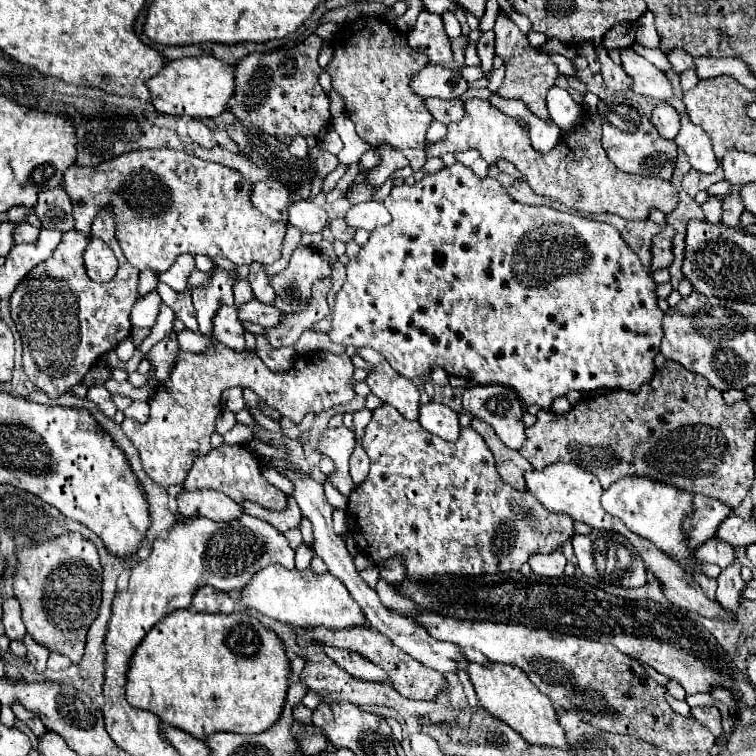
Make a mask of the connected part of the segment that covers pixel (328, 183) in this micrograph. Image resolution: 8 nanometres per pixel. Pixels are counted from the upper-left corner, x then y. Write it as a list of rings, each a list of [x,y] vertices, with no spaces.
[[[339,164],[339,166],[325,178],[325,182],[323,182],[323,186],[321,186],[321,192],[323,192],[323,194],[327,194],[327,192],[331,192],[331,190],[335,188],[335,184],[339,182],[339,178],[345,174],[345,168],[347,168],[347,166],[341,166],[341,164]]]

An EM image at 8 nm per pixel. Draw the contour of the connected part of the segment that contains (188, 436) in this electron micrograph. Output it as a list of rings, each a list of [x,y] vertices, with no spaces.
[[[215,342],[215,350],[205,352],[205,354],[193,354],[193,352],[179,350],[179,354],[175,356],[171,376],[165,382],[157,384],[155,396],[149,400],[149,406],[151,406],[149,420],[145,424],[141,424],[141,422],[125,418],[121,424],[124,433],[133,442],[139,456],[143,458],[143,468],[151,480],[155,480],[157,484],[161,484],[165,488],[173,486],[173,484],[183,484],[183,478],[187,478],[195,458],[199,458],[211,450],[209,438],[215,430],[215,420],[221,414],[221,394],[223,394],[223,390],[233,388],[233,386],[251,388],[269,406],[273,406],[283,416],[287,416],[299,424],[305,418],[305,414],[309,414],[309,412],[319,414],[331,406],[347,404],[351,400],[351,396],[353,396],[353,362],[351,362],[351,356],[347,356],[347,354],[337,356],[331,352],[323,352],[319,356],[313,356],[307,360],[299,358],[289,372],[271,372],[269,368],[265,368],[265,364],[261,362],[261,358],[255,352],[253,354],[245,354],[245,352],[237,354],[233,350],[227,350],[221,342]]]

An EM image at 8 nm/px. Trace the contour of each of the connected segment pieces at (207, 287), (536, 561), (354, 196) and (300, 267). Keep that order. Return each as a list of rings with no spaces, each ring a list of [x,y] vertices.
[[[215,268],[211,282],[201,284],[191,292],[201,332],[211,334],[211,314],[215,314],[215,310],[221,304],[233,304],[235,280],[237,280],[237,272],[229,272],[225,268]]]
[[[557,550],[555,554],[533,554],[529,558],[529,566],[533,570],[533,574],[537,576],[547,576],[547,578],[555,578],[555,576],[563,576],[565,570],[565,556],[561,550]]]
[[[355,182],[351,188],[353,188],[353,190],[349,190],[351,194],[347,194],[349,196],[349,204],[359,204],[359,202],[369,200],[369,194],[373,190],[373,188],[369,188],[365,184],[359,184],[359,182]]]
[[[307,246],[295,248],[289,266],[271,280],[271,286],[275,290],[273,306],[283,310],[285,314],[305,310],[305,306],[311,300],[313,284],[329,276],[331,266],[315,248]]]

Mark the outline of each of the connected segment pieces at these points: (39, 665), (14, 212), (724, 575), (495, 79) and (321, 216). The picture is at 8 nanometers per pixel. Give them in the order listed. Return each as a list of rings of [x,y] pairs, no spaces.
[[[25,634],[23,642],[27,646],[27,658],[29,658],[29,662],[37,668],[37,672],[43,672],[45,664],[47,664],[47,658],[49,658],[49,650],[45,646],[37,644],[29,634]]]
[[[15,206],[15,208],[11,208],[7,214],[9,214],[9,222],[15,222],[15,224],[19,224],[19,222],[31,222],[33,226],[39,228],[39,218],[35,218],[33,208]]]
[[[735,560],[735,566],[729,566],[727,570],[721,570],[717,582],[717,602],[725,608],[725,610],[739,610],[741,600],[743,600],[743,588],[745,582],[739,574],[741,564]]]
[[[503,65],[502,68],[499,68],[498,70],[492,70],[489,77],[489,85],[488,89],[492,93],[497,93],[497,90],[501,86],[503,82],[503,78],[505,76],[505,66]]]
[[[297,200],[289,206],[287,224],[297,226],[301,232],[323,232],[329,214],[313,200]]]

